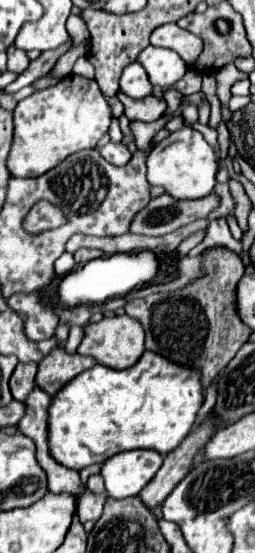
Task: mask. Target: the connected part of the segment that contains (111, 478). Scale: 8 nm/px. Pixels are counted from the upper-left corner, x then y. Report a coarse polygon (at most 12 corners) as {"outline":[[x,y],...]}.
{"outline":[[151,449],[101,465],[113,499],[135,497],[163,465]]}

